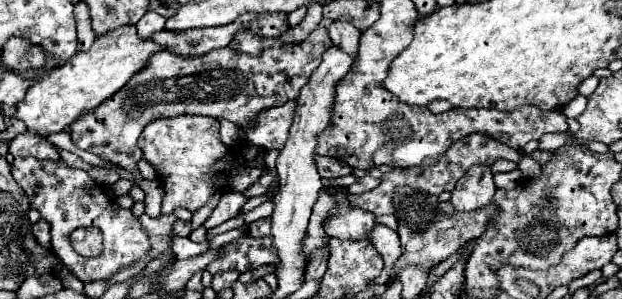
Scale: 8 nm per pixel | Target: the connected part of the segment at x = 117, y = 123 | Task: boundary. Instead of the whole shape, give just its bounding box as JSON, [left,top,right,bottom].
[70,27,332,179]

